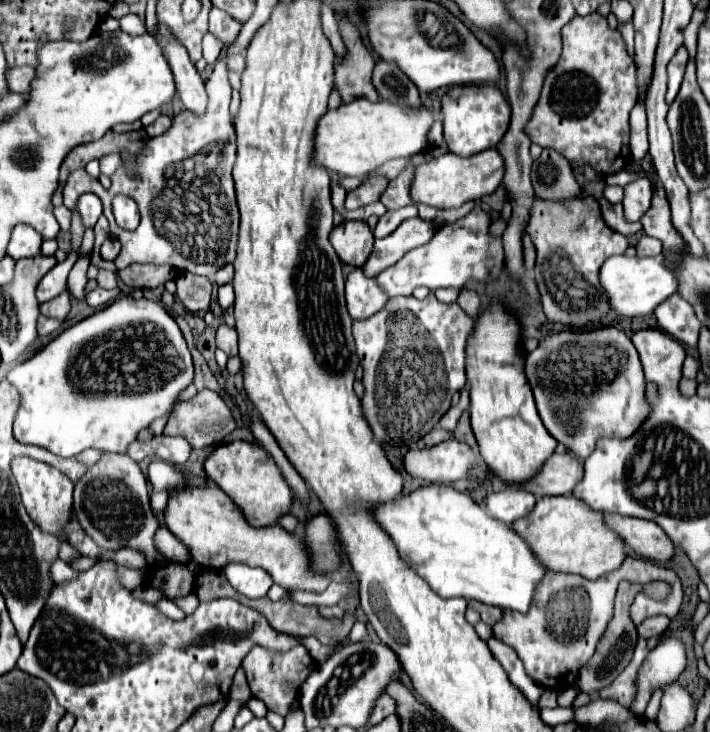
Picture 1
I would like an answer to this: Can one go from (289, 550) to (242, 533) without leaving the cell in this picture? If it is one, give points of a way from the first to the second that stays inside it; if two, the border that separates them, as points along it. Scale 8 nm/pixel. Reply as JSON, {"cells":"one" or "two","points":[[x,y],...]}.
{"cells":"one","points":[[267,540]]}

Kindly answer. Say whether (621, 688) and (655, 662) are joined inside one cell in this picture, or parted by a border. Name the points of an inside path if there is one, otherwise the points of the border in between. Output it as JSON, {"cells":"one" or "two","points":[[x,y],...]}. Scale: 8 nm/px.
{"cells":"two","points":[[627,708],[634,701],[639,668],[643,660],[648,656],[648,652]]}

